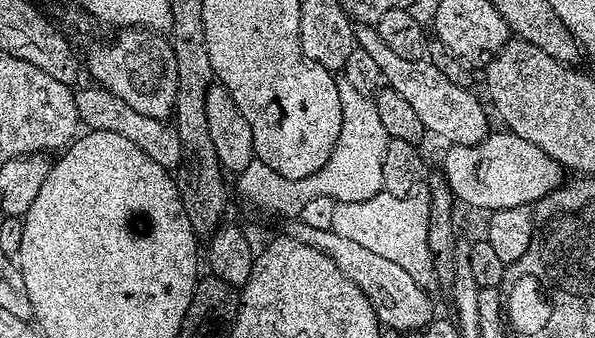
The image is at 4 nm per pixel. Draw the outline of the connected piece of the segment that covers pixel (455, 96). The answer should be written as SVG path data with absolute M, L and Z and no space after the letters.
M355 27L354 38L357 47L368 50L376 66L380 66L380 74L389 88L396 90L396 94L402 95L412 105L412 110L419 116L420 122L424 122L431 137L439 136L440 139L446 140L447 145L466 146L479 144L488 135L486 112L482 109L481 102L473 96L470 88L452 82L452 78L436 70L436 66L431 64L429 59L400 58L400 54L384 46L384 40L380 38L377 27Z

